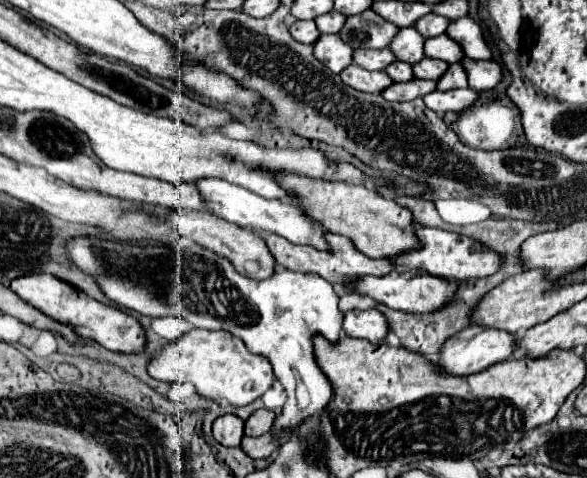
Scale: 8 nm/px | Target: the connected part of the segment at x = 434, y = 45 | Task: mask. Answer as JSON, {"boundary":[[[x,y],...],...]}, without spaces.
{"boundary":[[[447,35],[425,41],[425,55],[433,59],[443,59],[447,63],[457,63],[463,57],[463,49]]]}

